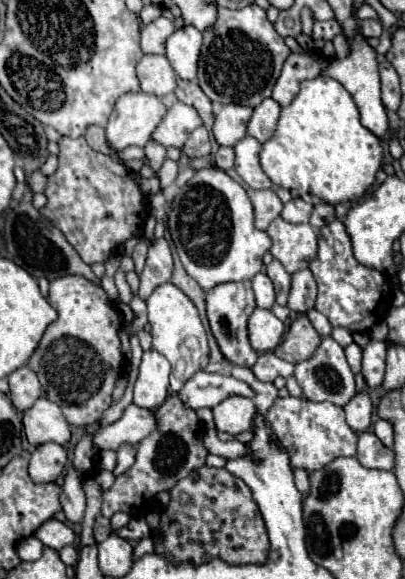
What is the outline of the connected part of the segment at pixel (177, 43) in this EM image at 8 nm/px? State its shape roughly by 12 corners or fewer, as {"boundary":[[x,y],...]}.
{"boundary":[[177,28],[167,38],[167,60],[183,80],[195,80],[201,32]]}

